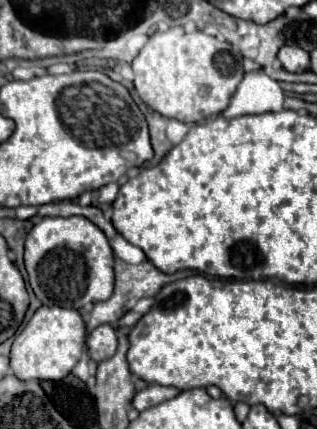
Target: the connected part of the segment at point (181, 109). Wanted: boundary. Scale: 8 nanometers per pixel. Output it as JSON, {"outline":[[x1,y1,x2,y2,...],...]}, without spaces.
{"outline":[[175,26,165,32,155,32,149,38,145,48,133,60,133,72,135,72,135,90,151,110,159,112,165,118,175,118,185,124,195,124,213,114,223,112,229,106,229,100,243,78,243,62,231,54,231,44,217,40,215,36,209,36,201,30,189,34,181,26]]}

